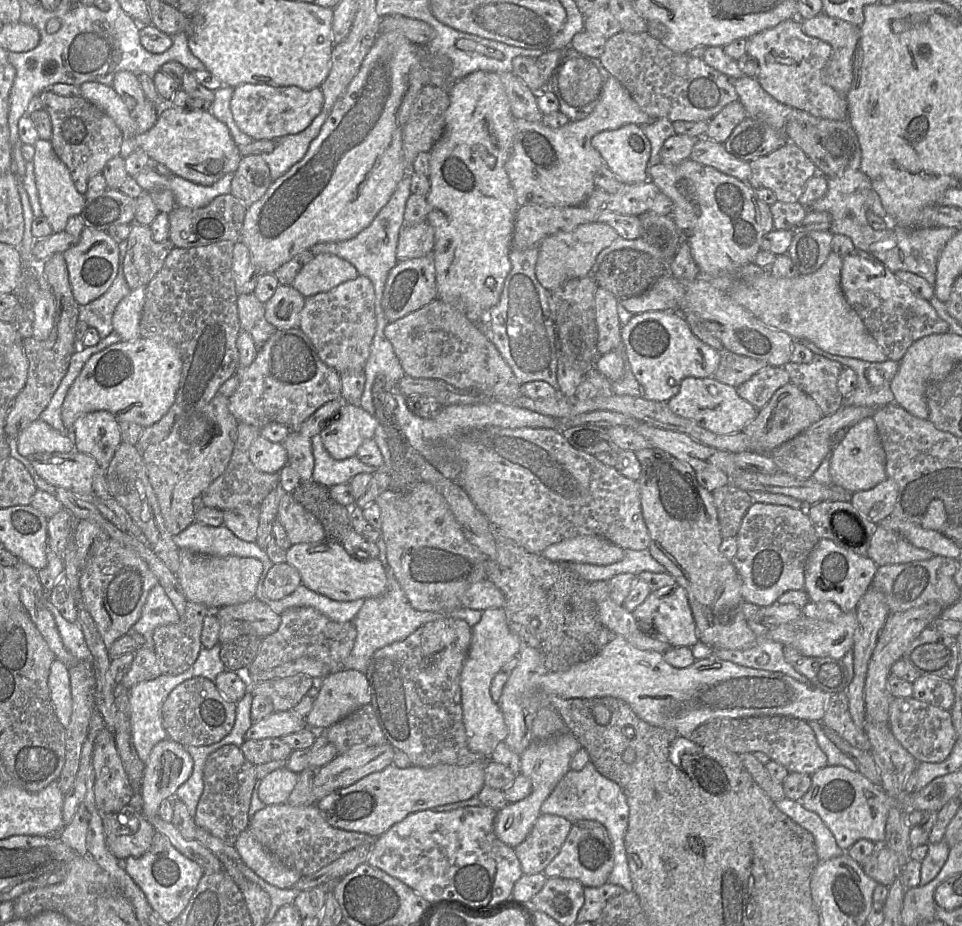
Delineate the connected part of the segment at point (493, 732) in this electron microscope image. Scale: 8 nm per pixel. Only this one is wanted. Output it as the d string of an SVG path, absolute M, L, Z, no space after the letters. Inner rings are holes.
M503 609L484 610L480 621L471 629L471 642L460 676L461 706L468 747L485 760L491 760L494 749L508 734L503 714L491 698L491 682L508 660L517 657L522 646L521 639L510 629Z

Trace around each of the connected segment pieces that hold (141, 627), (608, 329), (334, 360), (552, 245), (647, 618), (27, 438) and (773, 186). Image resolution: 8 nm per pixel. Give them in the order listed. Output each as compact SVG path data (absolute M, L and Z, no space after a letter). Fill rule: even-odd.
M158 583L149 592L138 621L132 626L131 634L139 647L153 648L154 630L180 619L176 608Z
M597 288L595 291L595 321L597 327L597 353L606 354L622 343L621 323L617 305L619 299L606 289Z
M362 275L339 284L333 289L305 298L300 312L299 329L311 340L319 358L338 373L362 370L370 353L376 328L375 292L371 281Z
M590 223L570 232L552 235L540 244L536 264L536 278L549 292L557 289L567 280L592 275L592 269L599 253L613 244L618 237L616 231L607 224Z
M678 584L651 592L632 614L642 631L646 629L655 633L661 642L667 642L672 647L692 647L699 642L686 591Z
M39 418L25 427L17 436L18 453L29 457L35 453L68 453L74 444L68 433L61 433Z
M790 141L777 150L748 163L751 168L751 175L746 183L753 189L770 189L775 194L776 199L784 203L797 202L808 179L819 173L809 157Z

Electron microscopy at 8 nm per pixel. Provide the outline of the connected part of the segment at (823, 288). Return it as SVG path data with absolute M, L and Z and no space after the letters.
M831 251L817 271L792 278L776 278L765 269L754 280L733 283L727 294L764 324L788 333L795 341L808 340L821 350L838 356L884 362L888 357L843 294L842 259Z

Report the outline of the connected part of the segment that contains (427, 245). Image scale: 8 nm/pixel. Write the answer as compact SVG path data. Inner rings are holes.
M428 221L414 226L404 225L399 236L398 261L429 255L433 251L434 243L435 232Z

